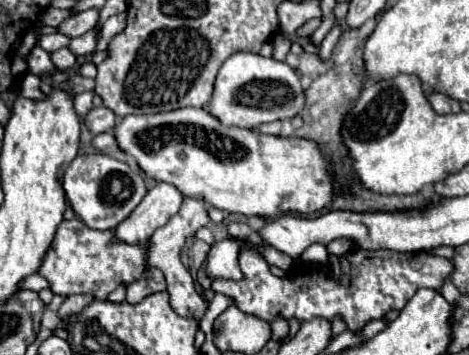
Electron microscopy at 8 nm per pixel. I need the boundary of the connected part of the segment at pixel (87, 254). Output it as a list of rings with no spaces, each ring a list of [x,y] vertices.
[[[77,218],[63,220],[37,272],[49,282],[53,294],[71,296],[87,292],[95,298],[107,298],[115,286],[119,286],[119,282],[131,284],[135,278],[141,278],[145,272],[143,246],[115,246],[115,242],[111,242],[109,230],[91,230]]]

